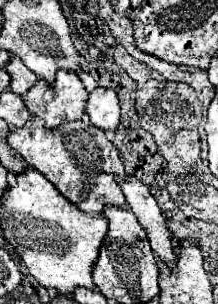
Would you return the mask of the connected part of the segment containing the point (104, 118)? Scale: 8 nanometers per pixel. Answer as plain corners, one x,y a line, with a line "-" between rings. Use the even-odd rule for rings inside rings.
96,87
86,99
86,115
94,127
116,131
120,125
120,105
114,89

